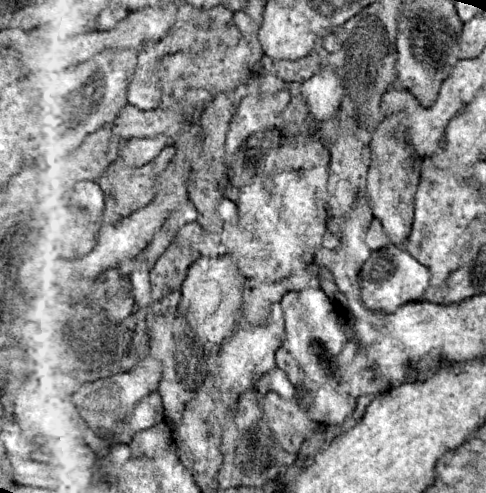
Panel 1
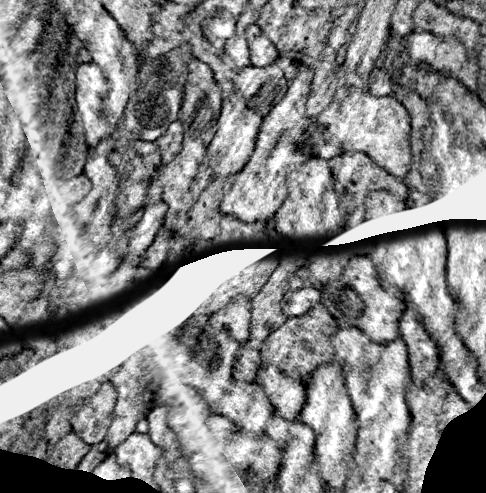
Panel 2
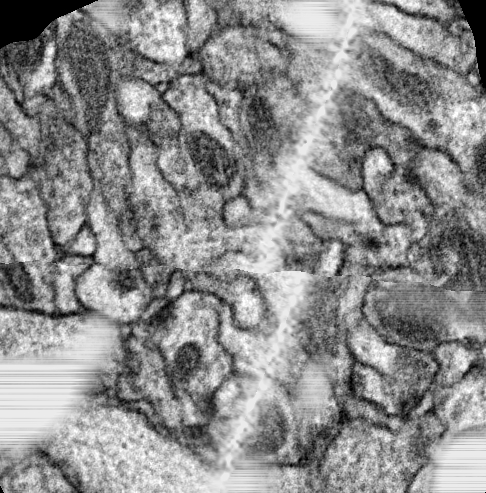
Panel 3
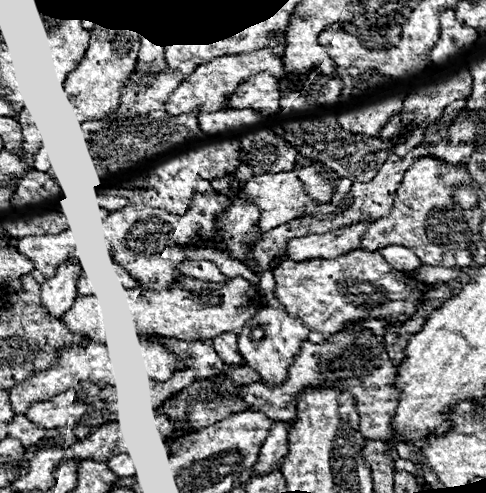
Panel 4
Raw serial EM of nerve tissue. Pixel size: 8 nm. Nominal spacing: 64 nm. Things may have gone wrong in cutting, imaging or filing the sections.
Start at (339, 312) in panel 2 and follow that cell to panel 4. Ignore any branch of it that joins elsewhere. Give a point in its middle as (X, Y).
(268, 342)

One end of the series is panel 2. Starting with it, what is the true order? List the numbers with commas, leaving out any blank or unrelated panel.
2, 1, 3, 4

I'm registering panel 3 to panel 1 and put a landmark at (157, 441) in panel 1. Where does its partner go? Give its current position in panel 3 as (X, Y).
(360, 413)

